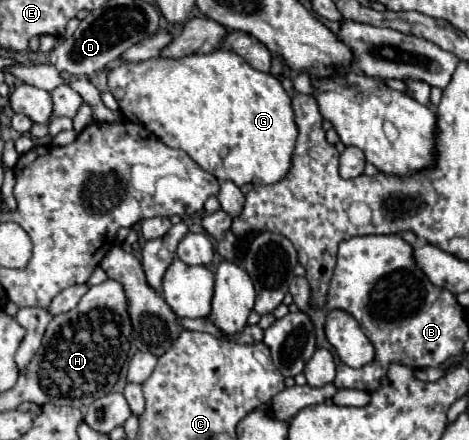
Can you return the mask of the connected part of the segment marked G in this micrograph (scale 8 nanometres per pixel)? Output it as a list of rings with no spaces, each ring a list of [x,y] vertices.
[[[213,51],[207,55],[185,55],[181,59],[169,59],[169,57],[155,57],[155,59],[147,59],[147,61],[139,61],[139,63],[131,63],[131,61],[123,61],[121,65],[117,65],[115,69],[109,71],[107,75],[107,85],[109,91],[113,93],[113,97],[119,103],[119,109],[127,115],[135,115],[151,133],[155,133],[165,145],[169,147],[177,147],[183,149],[203,171],[215,175],[219,181],[233,181],[235,185],[245,185],[245,183],[277,183],[279,179],[283,179],[283,175],[287,173],[287,167],[291,167],[291,151],[295,147],[295,139],[297,139],[297,127],[293,121],[293,109],[291,109],[291,97],[289,93],[283,89],[281,81],[269,73],[261,73],[255,71],[241,55],[233,53],[233,51]]]

